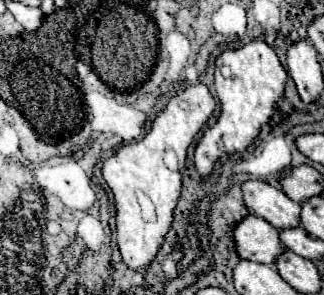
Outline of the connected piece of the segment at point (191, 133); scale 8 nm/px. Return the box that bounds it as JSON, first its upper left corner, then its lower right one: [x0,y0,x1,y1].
[103,84,215,272]

